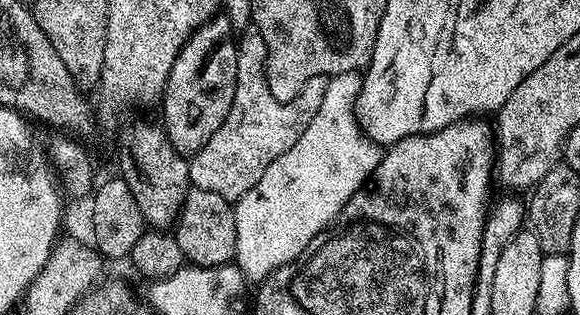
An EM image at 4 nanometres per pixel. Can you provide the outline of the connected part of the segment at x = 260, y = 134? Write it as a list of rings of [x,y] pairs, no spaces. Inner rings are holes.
[[[246,29],[237,44],[237,83],[231,112],[227,112],[227,120],[219,124],[215,136],[211,136],[211,140],[188,159],[190,183],[196,189],[223,196],[231,204],[255,188],[259,176],[267,172],[267,164],[283,156],[283,152],[290,150],[295,140],[303,136],[307,124],[311,124],[315,112],[319,112],[319,104],[323,104],[323,92],[327,92],[329,78],[311,76],[295,100],[275,100],[265,75],[266,57],[265,42],[259,31]]]

